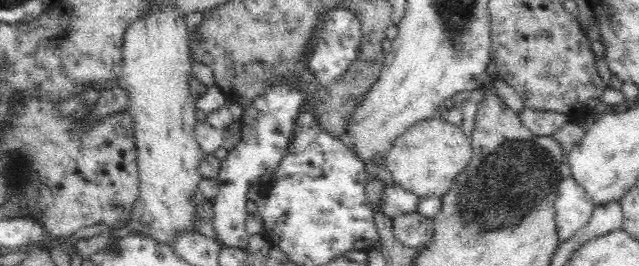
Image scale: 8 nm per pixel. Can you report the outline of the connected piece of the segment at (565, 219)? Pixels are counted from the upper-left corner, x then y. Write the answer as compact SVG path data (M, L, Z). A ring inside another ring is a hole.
M563 177L558 184L558 196L554 202L557 236L562 242L575 238L580 229L590 222L595 205L586 189L572 177Z

